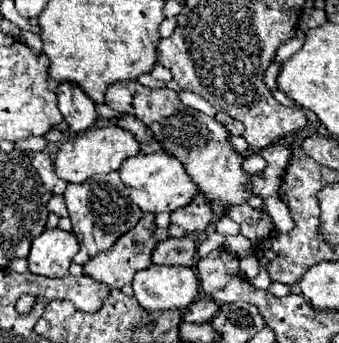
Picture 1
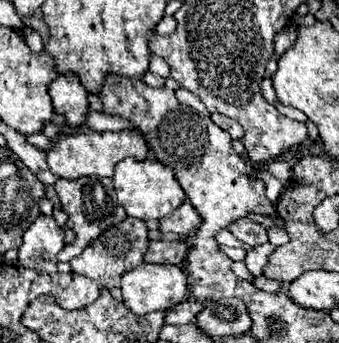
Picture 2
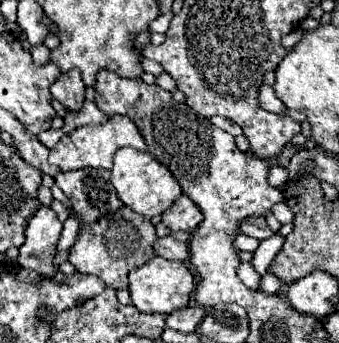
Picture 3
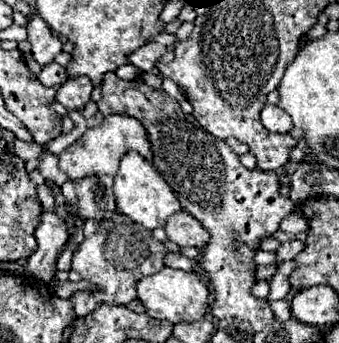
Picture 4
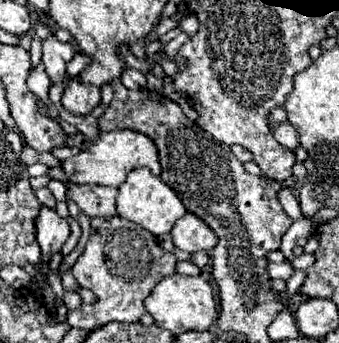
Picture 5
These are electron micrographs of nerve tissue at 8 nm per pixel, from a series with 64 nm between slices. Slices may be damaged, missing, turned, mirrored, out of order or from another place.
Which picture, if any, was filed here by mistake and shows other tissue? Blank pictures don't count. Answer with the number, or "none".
none

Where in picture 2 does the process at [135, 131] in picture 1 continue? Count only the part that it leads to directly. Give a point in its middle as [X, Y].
[98, 121]

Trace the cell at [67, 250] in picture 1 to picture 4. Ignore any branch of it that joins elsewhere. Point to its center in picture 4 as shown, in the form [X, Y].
[52, 236]

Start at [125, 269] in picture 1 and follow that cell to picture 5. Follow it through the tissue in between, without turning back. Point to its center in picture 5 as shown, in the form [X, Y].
[121, 265]

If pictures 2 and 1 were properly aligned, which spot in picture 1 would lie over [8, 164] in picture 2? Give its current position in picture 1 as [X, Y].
[18, 169]

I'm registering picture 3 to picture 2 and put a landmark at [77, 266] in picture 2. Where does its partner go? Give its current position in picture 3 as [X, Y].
[79, 264]

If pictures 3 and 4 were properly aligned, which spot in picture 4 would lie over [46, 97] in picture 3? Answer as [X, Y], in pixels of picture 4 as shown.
[54, 106]

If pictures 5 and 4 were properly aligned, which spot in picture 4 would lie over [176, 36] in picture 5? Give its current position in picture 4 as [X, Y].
[172, 31]

